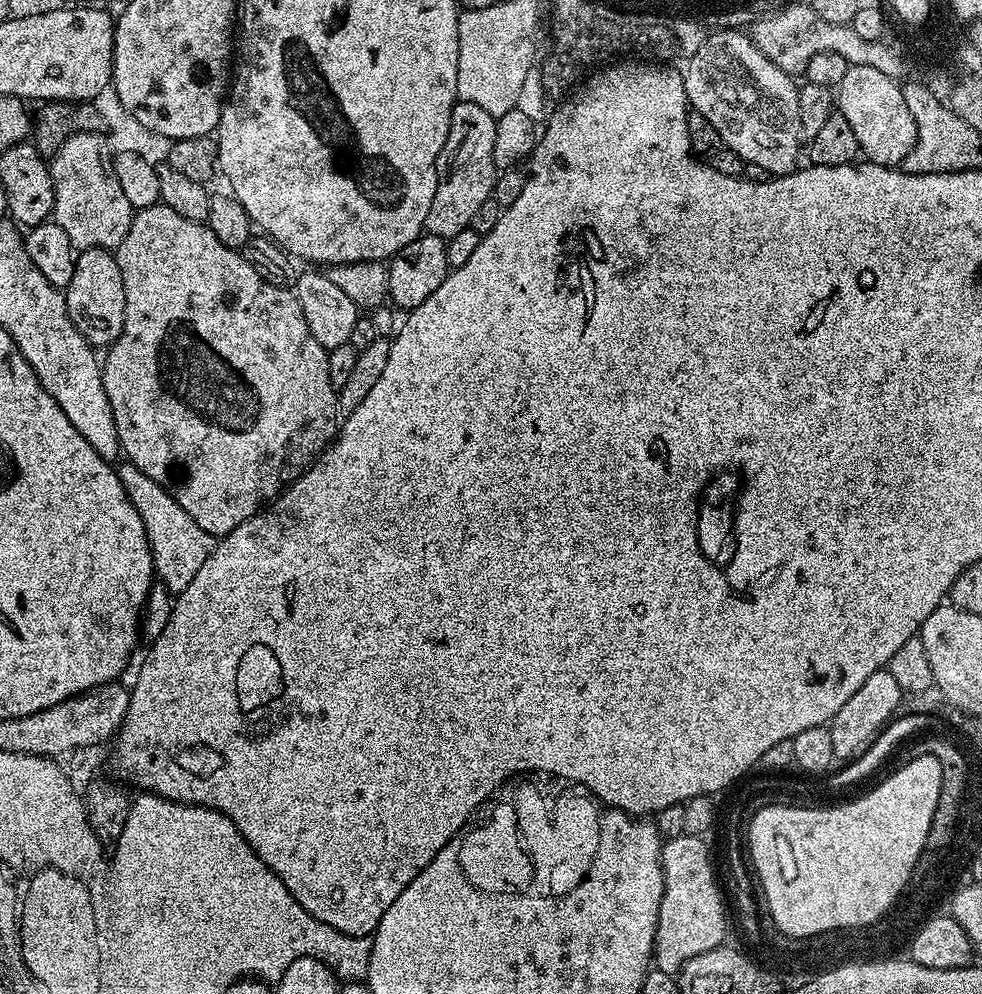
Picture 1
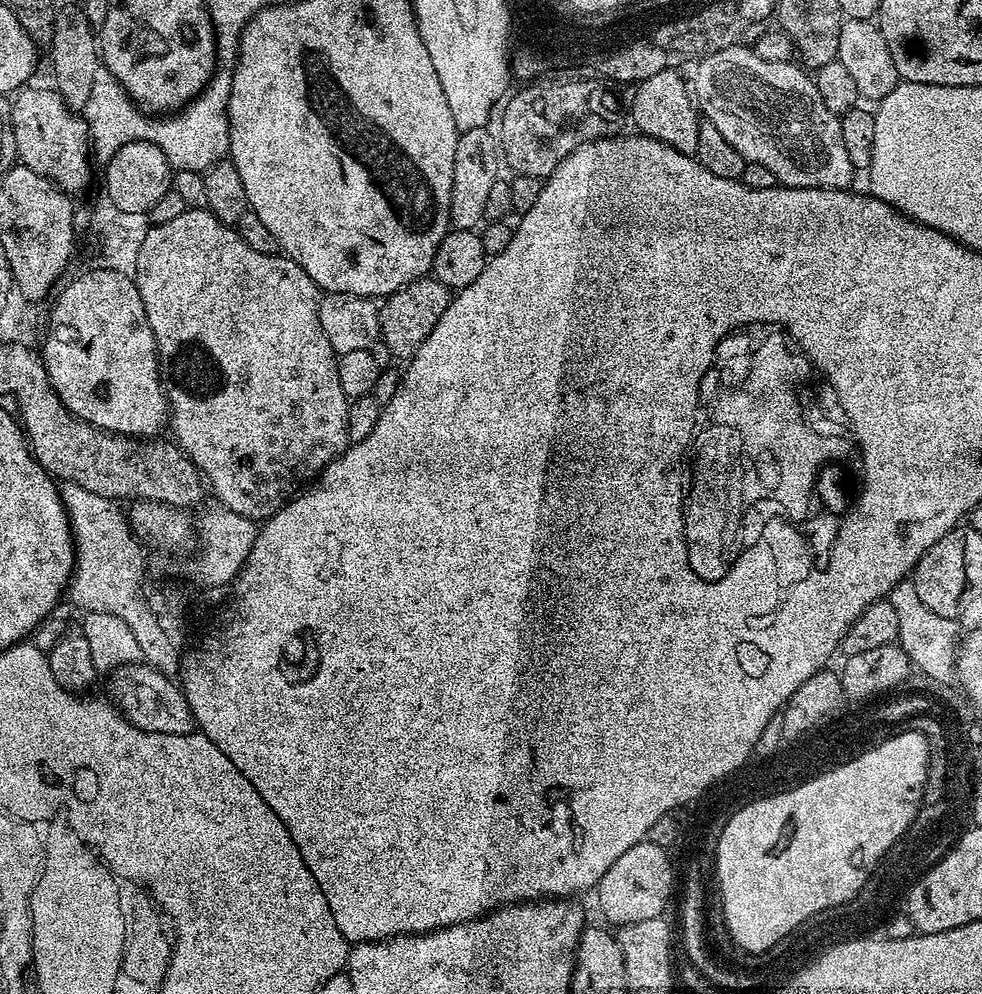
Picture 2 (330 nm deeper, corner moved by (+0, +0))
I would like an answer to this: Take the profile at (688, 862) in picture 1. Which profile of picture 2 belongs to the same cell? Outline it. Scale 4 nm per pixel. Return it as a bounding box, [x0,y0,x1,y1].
[594,843,674,925]

